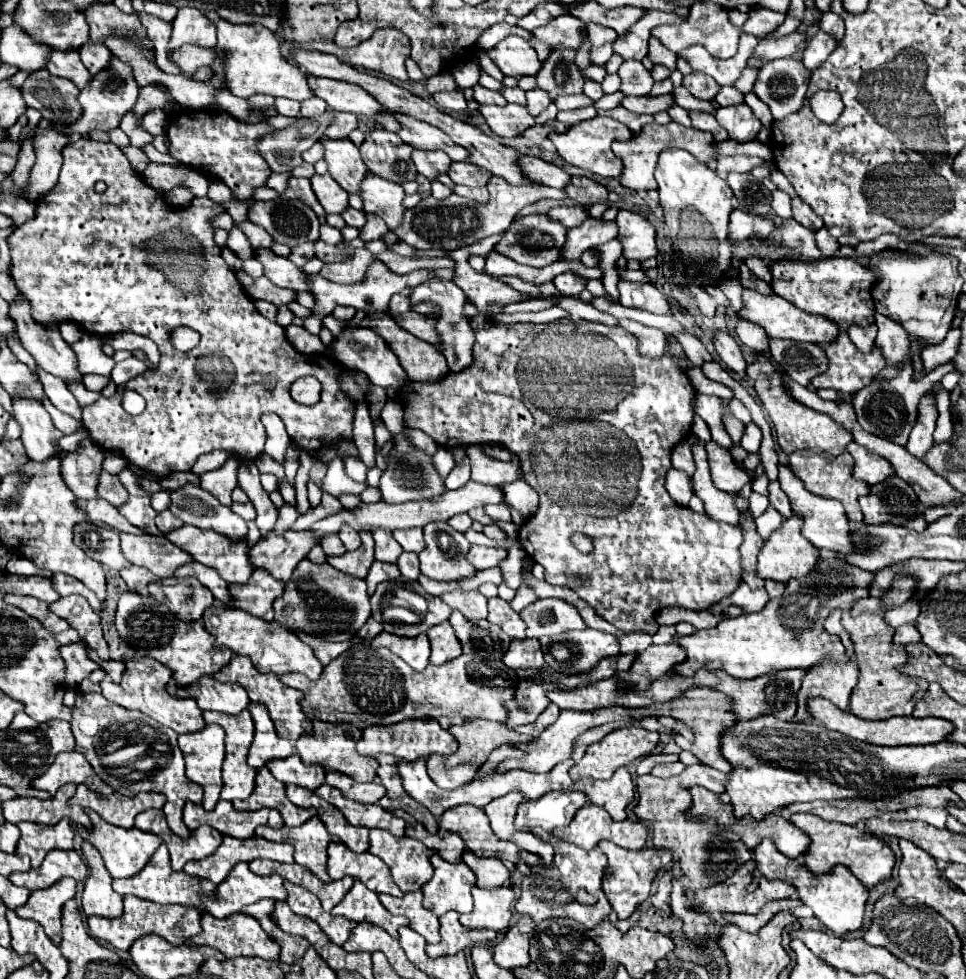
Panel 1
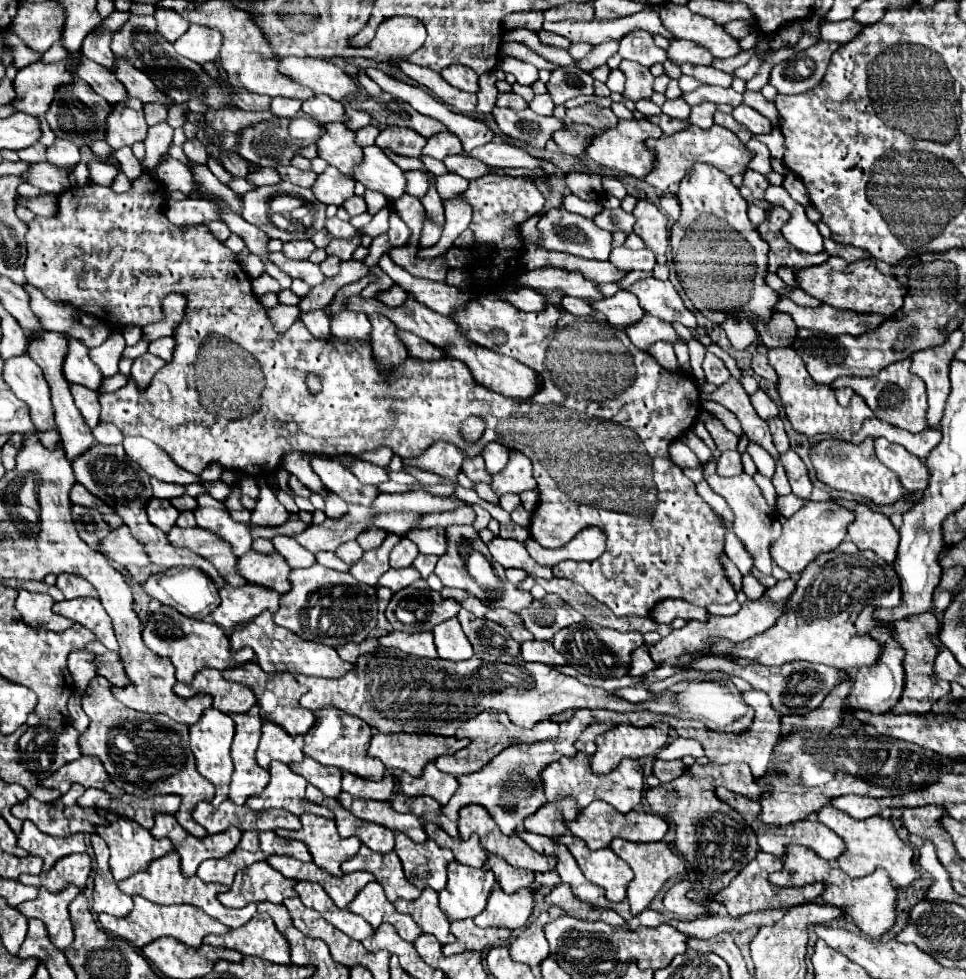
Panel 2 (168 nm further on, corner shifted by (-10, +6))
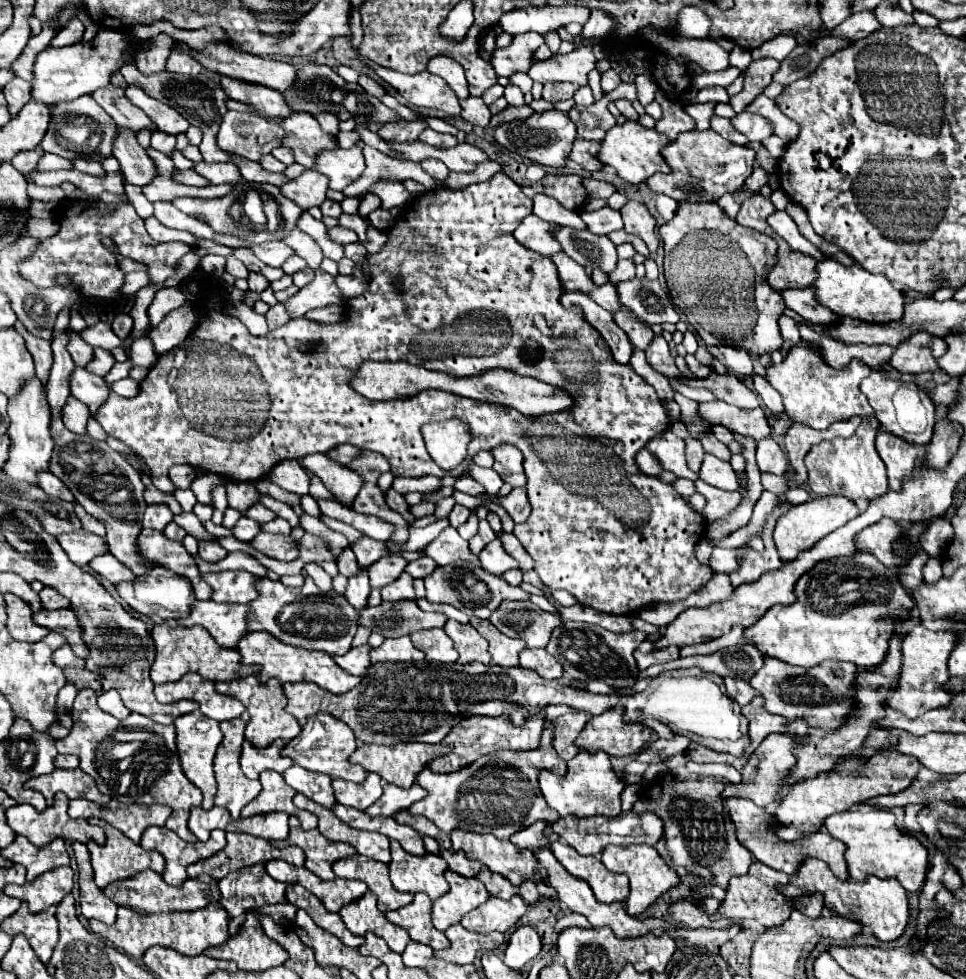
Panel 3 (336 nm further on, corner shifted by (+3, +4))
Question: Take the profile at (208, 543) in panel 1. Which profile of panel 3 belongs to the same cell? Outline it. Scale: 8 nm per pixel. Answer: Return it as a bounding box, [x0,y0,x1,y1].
[138,528,210,600]

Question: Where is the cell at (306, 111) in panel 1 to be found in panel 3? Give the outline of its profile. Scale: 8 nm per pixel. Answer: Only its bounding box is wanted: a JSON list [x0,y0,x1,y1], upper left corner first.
[314,112,340,136]

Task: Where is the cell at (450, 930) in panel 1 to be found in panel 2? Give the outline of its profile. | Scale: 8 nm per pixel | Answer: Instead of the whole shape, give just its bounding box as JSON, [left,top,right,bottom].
[443,920,511,956]

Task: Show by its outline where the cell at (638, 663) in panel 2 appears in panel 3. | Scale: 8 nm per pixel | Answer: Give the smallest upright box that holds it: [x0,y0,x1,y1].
[634,640,678,670]

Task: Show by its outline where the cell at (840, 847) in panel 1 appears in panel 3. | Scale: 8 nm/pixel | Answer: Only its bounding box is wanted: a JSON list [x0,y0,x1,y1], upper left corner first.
[822,804,928,892]

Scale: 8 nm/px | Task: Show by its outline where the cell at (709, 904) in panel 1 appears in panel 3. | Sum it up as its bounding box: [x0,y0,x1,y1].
[718,862,824,928]

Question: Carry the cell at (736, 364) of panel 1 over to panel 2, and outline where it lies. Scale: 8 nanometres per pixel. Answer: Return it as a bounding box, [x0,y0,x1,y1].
[751,354,779,386]

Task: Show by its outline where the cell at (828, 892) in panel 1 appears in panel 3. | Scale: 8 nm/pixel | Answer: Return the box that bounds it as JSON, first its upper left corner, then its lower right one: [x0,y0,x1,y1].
[778,858,908,942]

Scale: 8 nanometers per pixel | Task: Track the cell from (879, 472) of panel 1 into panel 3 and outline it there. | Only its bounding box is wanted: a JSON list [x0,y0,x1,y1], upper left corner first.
[876,434,920,490]

